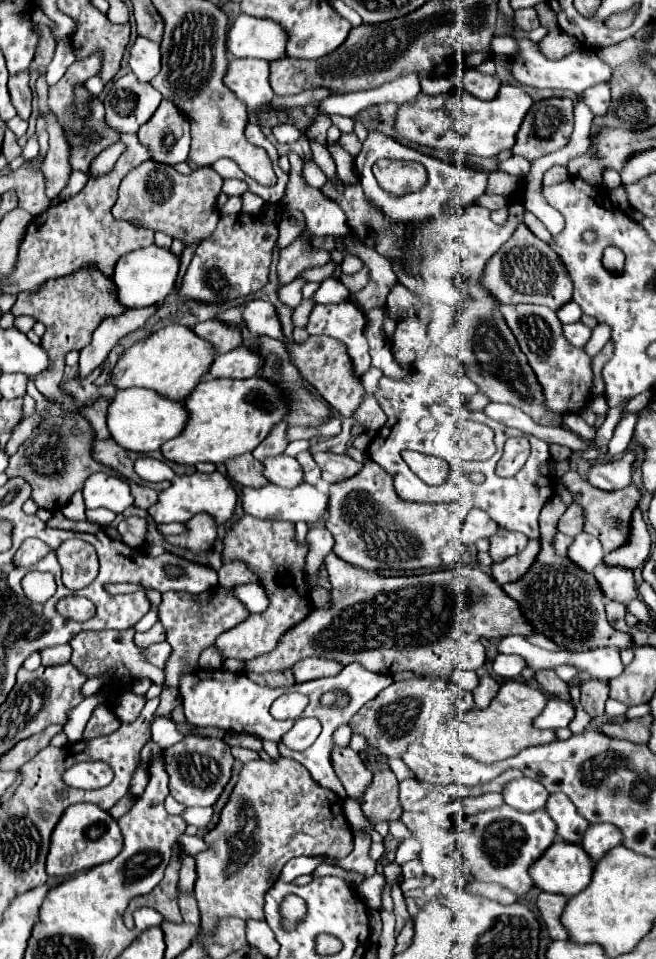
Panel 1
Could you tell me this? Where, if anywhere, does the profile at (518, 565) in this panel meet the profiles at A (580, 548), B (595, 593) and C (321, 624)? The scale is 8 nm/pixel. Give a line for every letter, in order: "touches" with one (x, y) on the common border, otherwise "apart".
A: apart
B: touches (527, 568)
C: touches (495, 580)

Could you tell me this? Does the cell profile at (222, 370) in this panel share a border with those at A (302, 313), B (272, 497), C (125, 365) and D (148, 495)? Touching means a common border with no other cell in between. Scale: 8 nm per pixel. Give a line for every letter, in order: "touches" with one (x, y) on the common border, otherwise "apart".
A: apart
B: apart
C: touches (211, 365)
D: apart

